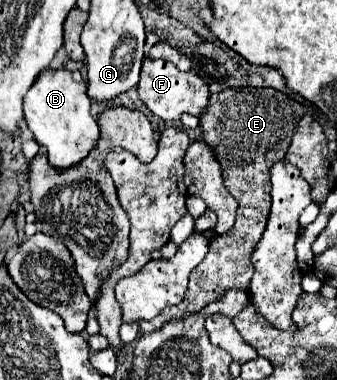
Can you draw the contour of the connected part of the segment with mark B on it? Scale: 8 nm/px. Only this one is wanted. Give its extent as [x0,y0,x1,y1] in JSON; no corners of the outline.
[23,68,99,168]

